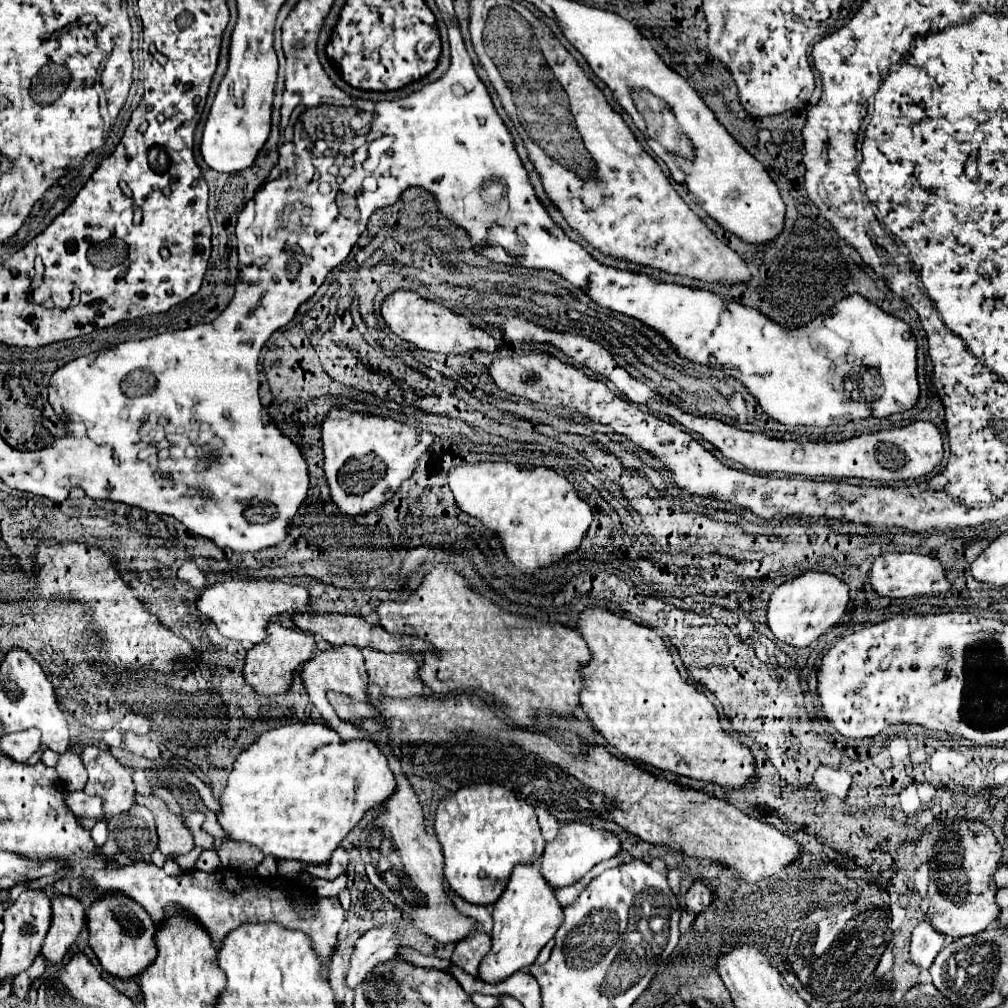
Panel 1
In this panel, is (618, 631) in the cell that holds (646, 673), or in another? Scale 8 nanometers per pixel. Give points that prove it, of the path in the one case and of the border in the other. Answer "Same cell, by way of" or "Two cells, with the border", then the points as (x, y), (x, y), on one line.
Same cell, by way of (636, 655)

